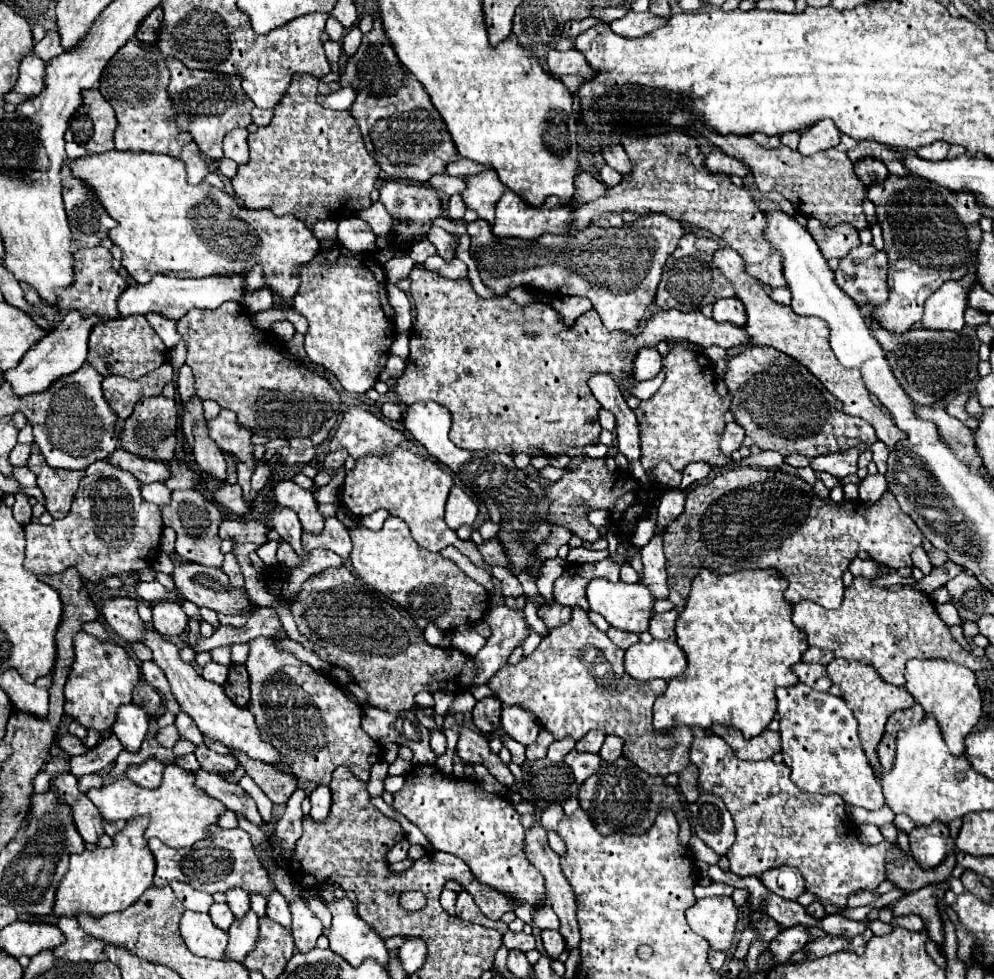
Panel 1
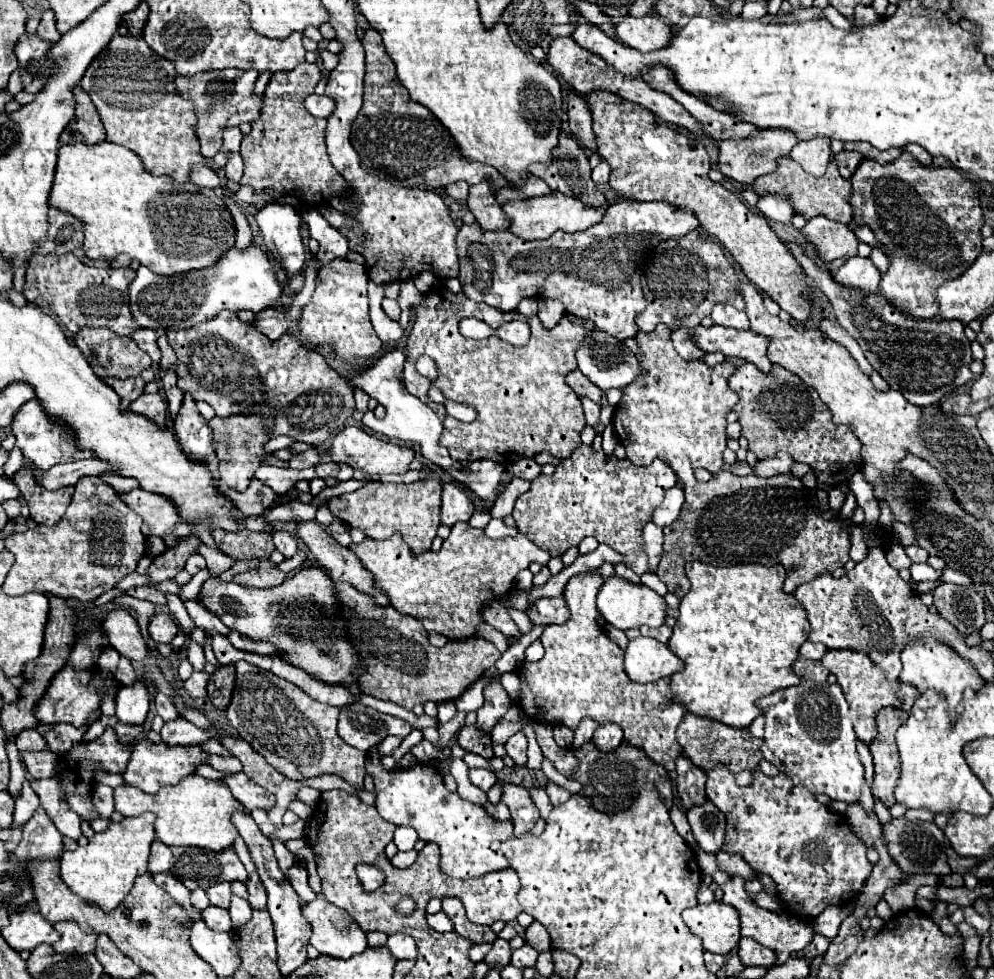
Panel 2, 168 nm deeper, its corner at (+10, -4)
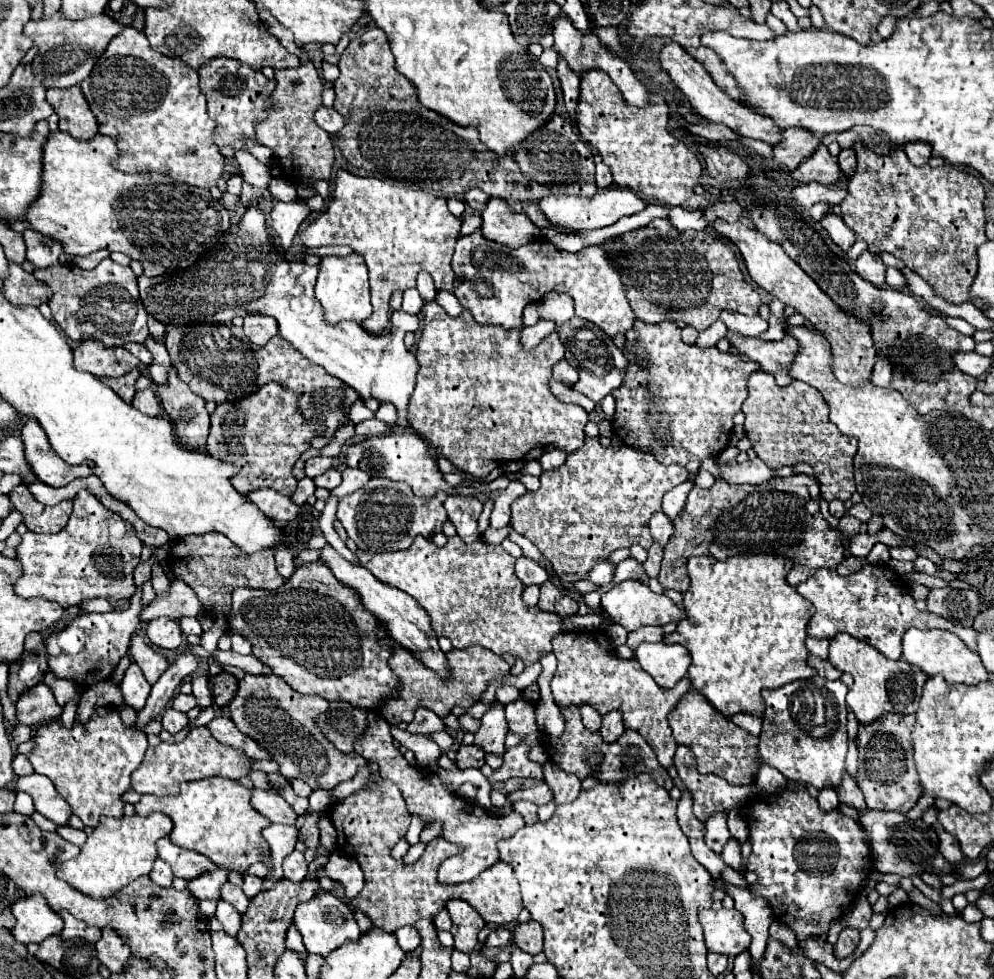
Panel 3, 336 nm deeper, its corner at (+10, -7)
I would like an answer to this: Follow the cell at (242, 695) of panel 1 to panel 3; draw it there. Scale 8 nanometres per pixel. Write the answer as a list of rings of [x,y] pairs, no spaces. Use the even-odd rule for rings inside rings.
[[[221,671],[219,675],[215,675],[215,677],[209,679],[209,689],[211,689],[211,693],[213,693],[215,703],[217,703],[219,707],[223,707],[223,705],[227,705],[227,703],[235,697],[235,693],[237,693],[237,679],[235,679],[231,673]]]

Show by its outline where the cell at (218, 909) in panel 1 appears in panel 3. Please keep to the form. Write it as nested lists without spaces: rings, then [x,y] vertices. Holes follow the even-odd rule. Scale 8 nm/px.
[[[225,901],[217,903],[217,913],[215,915],[223,923],[223,931],[225,933],[229,933],[233,937],[239,933],[239,929],[241,929],[241,915],[239,915],[239,911],[233,905],[229,905]]]

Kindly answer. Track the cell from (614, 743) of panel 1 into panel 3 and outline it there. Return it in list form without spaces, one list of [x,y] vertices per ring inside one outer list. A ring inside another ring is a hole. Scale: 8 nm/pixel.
[[[609,711],[609,713],[603,717],[603,725],[601,725],[599,731],[601,731],[603,739],[609,739],[609,741],[619,739],[619,737],[623,735],[623,731],[625,731],[623,719],[621,719],[621,711]]]

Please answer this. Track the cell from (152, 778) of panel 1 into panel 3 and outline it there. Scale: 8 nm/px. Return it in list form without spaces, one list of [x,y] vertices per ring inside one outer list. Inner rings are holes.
[[[193,727],[189,731],[189,735],[181,743],[159,743],[157,747],[149,747],[147,753],[145,753],[145,759],[133,771],[131,783],[133,783],[133,789],[137,793],[141,793],[141,795],[145,795],[145,793],[153,793],[153,795],[177,795],[179,785],[183,781],[197,781],[197,779],[205,779],[205,777],[213,777],[213,775],[223,775],[223,777],[229,777],[229,779],[241,779],[241,777],[245,777],[249,773],[251,773],[251,761],[245,755],[245,751],[219,743],[209,733],[207,727]]]

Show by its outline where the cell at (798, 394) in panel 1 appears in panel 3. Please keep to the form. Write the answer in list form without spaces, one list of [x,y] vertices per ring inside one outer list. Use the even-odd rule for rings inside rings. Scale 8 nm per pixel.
[[[755,371],[749,377],[749,397],[743,403],[745,435],[751,441],[757,457],[773,469],[807,463],[813,467],[821,483],[821,497],[825,501],[847,501],[855,493],[853,457],[857,453],[857,439],[843,435],[829,421],[829,407],[817,389],[803,381],[793,381],[789,387],[779,387],[775,377],[765,371]]]

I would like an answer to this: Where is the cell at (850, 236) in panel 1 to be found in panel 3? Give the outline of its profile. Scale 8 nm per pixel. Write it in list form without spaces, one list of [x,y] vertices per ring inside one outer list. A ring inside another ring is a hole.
[[[827,213],[827,215],[821,219],[821,225],[829,231],[831,239],[833,239],[843,251],[847,251],[847,249],[855,243],[855,233],[843,223],[843,219],[841,219],[837,213]]]

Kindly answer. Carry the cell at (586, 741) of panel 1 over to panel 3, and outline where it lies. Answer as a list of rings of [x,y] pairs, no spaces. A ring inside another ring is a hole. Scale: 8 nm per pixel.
[[[581,705],[581,717],[585,727],[589,727],[589,731],[599,731],[601,727],[601,715],[591,707],[591,705]]]

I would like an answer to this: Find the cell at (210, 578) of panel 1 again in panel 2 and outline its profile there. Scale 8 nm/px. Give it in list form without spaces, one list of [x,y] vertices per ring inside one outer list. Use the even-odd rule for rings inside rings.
[[[309,566],[291,580],[269,590],[255,590],[235,582],[223,582],[221,578],[209,578],[203,582],[199,594],[201,606],[217,614],[225,626],[253,640],[273,642],[285,660],[319,680],[329,684],[353,684],[357,680],[357,656],[353,656],[343,626],[335,620],[337,604],[333,604],[333,592],[329,592],[329,576],[321,568]]]

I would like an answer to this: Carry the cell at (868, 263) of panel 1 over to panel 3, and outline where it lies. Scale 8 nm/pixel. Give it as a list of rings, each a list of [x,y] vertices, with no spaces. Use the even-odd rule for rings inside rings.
[[[863,251],[855,261],[855,271],[875,287],[881,287],[885,283],[885,269],[887,267],[883,265],[881,257],[869,251]]]

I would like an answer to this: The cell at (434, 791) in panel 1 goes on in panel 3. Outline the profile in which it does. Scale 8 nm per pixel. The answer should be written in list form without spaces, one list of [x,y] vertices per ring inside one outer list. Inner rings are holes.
[[[377,711],[367,713],[367,729],[353,743],[353,747],[361,757],[365,757],[367,761],[375,761],[379,765],[379,775],[383,779],[391,779],[399,787],[399,791],[407,803],[407,809],[411,813],[417,813],[419,817],[423,817],[425,823],[433,823],[437,819],[443,821],[443,837],[449,839],[451,843],[461,843],[463,853],[445,859],[445,863],[441,863],[441,867],[439,867],[439,879],[445,885],[469,881],[469,879],[477,877],[481,871],[489,869],[493,863],[499,861],[497,841],[509,839],[513,833],[517,833],[521,827],[525,827],[525,821],[521,819],[521,815],[517,811],[511,811],[501,817],[493,817],[485,809],[481,809],[477,803],[465,801],[465,799],[449,793],[441,785],[441,781],[435,773],[411,767],[405,761],[405,757],[401,755],[401,751],[393,745],[391,725]]]

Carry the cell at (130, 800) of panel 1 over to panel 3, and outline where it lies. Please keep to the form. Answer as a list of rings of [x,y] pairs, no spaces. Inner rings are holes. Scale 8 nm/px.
[[[207,777],[199,781],[181,783],[181,793],[175,797],[143,795],[141,801],[135,805],[135,811],[143,817],[153,811],[169,815],[175,825],[169,835],[173,843],[185,849],[199,851],[219,867],[245,873],[249,865],[263,859],[263,853],[269,853],[269,845],[263,839],[261,831],[271,825],[271,821],[265,819],[251,805],[249,795],[251,791],[239,781],[227,777]]]

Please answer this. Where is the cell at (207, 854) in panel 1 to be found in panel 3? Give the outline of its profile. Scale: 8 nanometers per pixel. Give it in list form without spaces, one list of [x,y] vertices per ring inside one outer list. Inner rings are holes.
[[[163,837],[157,841],[157,851],[159,851],[159,857],[169,863],[169,867],[173,869],[173,875],[181,877],[185,881],[195,879],[197,875],[201,875],[201,871],[215,869],[213,863],[209,863],[209,859],[205,859],[205,855],[191,851],[191,849],[183,849],[183,847],[171,843],[169,837]]]

